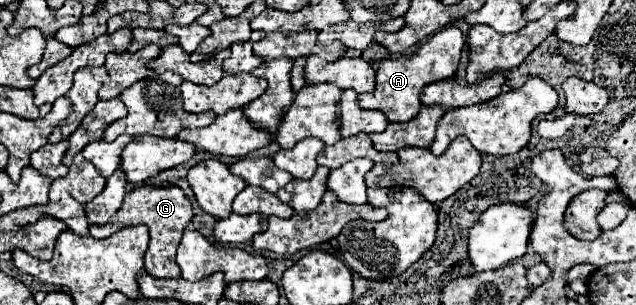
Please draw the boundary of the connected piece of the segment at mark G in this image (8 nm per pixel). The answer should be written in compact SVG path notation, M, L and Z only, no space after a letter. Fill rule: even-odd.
M140 185L134 187L126 197L122 207L112 215L112 219L104 225L92 225L90 235L96 239L110 237L112 233L132 227L132 225L148 225L150 229L150 245L144 256L144 270L154 277L180 277L180 267L176 265L176 247L182 239L182 233L186 225L192 219L192 205L186 199L184 191L176 185L170 187L152 187L152 185Z

